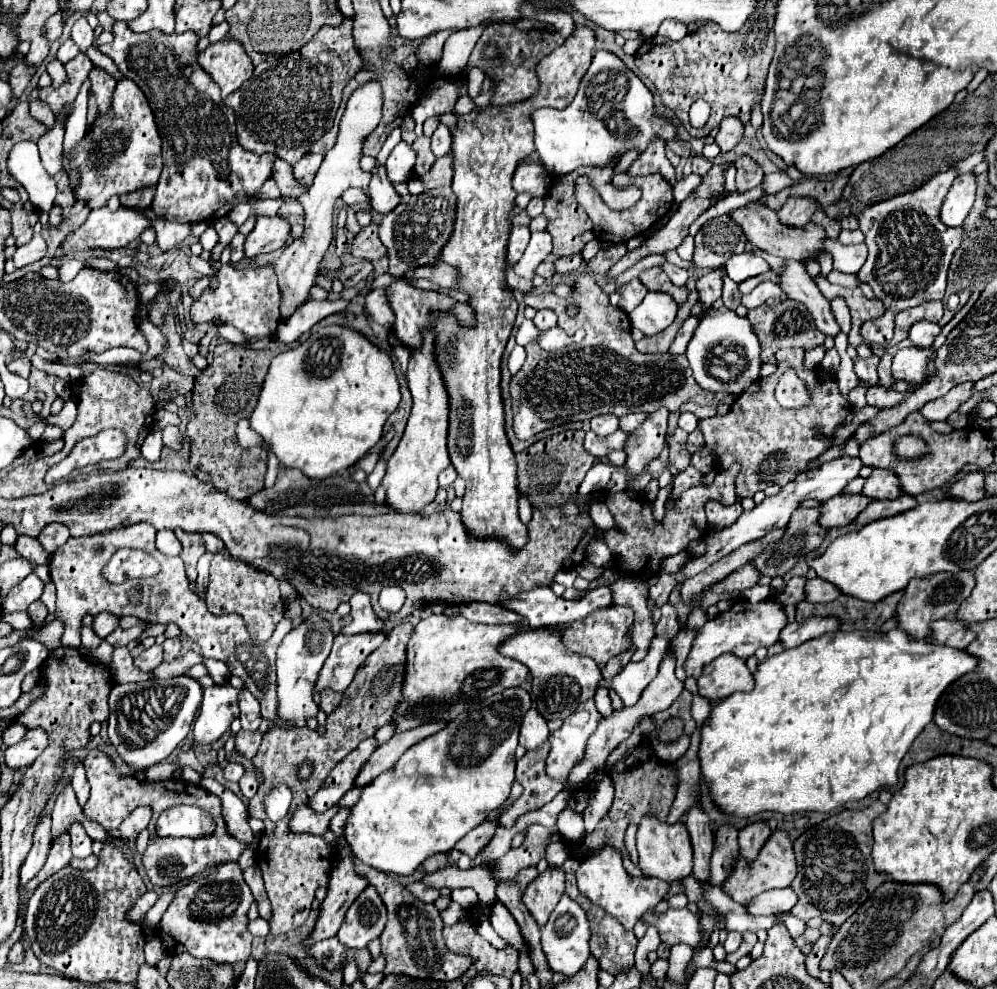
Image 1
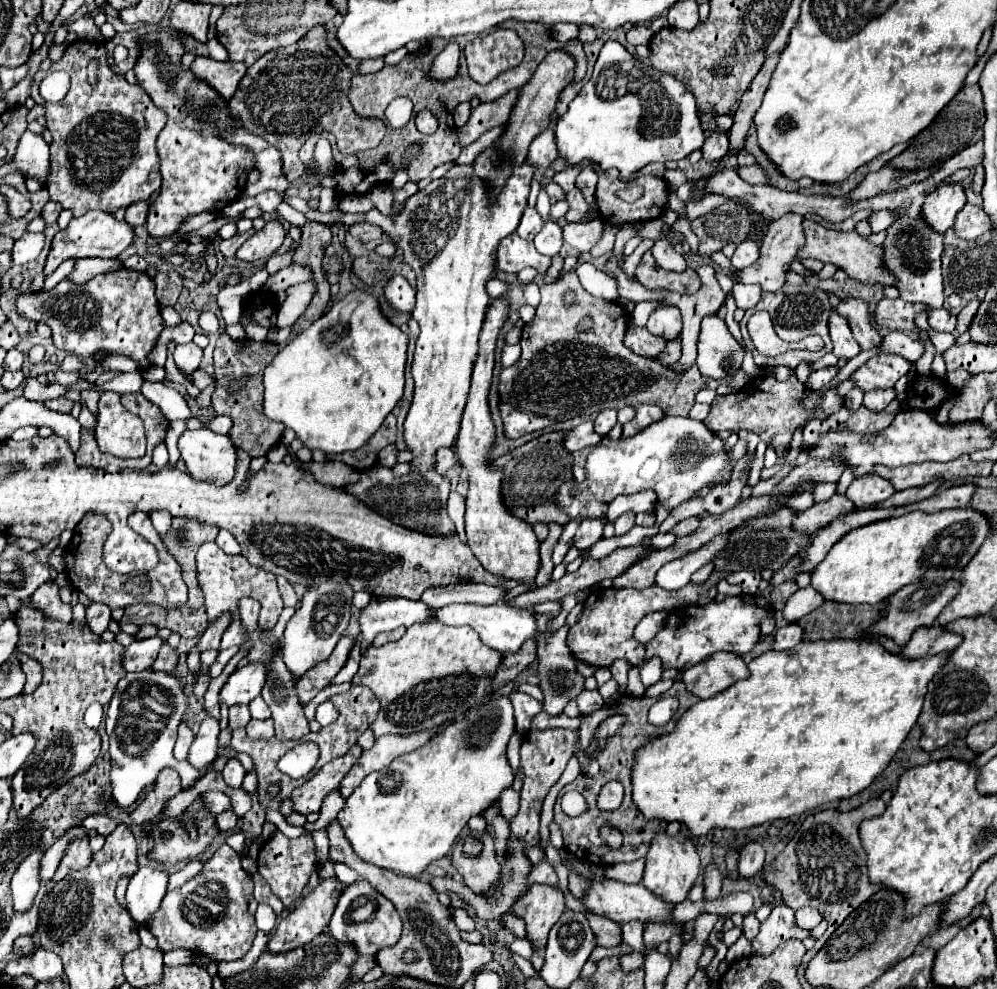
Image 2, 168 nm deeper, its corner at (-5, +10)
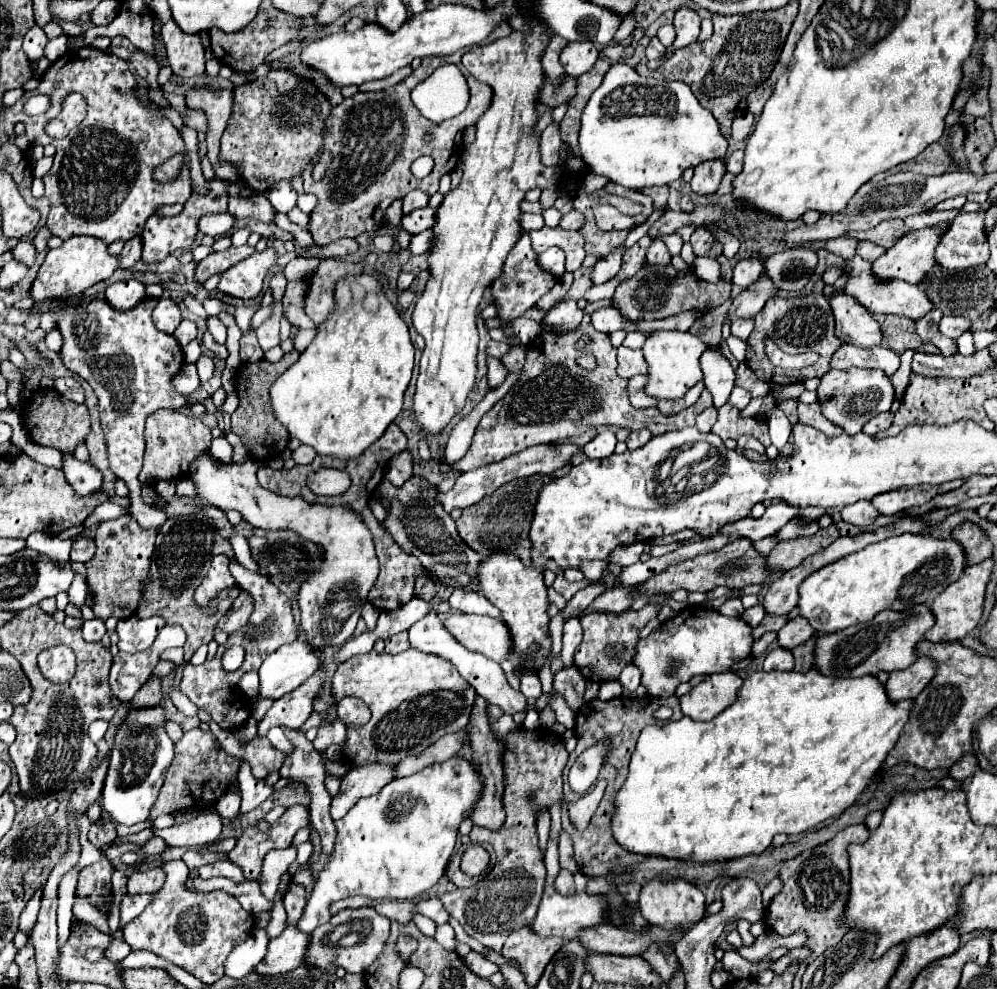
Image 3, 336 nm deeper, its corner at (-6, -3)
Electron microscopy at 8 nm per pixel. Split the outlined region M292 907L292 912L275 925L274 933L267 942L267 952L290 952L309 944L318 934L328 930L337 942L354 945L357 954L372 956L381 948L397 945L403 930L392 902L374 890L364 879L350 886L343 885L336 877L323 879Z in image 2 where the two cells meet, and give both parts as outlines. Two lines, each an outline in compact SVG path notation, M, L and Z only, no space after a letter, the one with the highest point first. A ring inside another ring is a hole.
M336 877L321 880L316 888L311 890L309 894L302 896L292 906L293 910L286 918L283 918L281 922L275 925L275 929L273 929L274 933L272 936L269 936L265 950L271 954L290 952L290 950L309 944L318 934L322 934L322 932L328 930L332 913L334 913L338 897L340 897L340 892L342 892L344 887L345 885Z
M364 879L342 889L328 927L337 942L354 945L356 953L364 956L376 955L381 948L397 945L402 930L402 922L392 902Z

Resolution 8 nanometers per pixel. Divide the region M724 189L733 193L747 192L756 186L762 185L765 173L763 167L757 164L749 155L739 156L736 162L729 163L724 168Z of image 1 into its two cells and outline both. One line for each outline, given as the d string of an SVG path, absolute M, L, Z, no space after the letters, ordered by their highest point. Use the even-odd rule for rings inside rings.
M739 156L737 161L733 163L736 169L736 191L743 193L762 185L766 174L763 167L757 164L751 156Z
M729 163L728 167L724 168L724 189L733 193L736 191L736 169L734 163Z

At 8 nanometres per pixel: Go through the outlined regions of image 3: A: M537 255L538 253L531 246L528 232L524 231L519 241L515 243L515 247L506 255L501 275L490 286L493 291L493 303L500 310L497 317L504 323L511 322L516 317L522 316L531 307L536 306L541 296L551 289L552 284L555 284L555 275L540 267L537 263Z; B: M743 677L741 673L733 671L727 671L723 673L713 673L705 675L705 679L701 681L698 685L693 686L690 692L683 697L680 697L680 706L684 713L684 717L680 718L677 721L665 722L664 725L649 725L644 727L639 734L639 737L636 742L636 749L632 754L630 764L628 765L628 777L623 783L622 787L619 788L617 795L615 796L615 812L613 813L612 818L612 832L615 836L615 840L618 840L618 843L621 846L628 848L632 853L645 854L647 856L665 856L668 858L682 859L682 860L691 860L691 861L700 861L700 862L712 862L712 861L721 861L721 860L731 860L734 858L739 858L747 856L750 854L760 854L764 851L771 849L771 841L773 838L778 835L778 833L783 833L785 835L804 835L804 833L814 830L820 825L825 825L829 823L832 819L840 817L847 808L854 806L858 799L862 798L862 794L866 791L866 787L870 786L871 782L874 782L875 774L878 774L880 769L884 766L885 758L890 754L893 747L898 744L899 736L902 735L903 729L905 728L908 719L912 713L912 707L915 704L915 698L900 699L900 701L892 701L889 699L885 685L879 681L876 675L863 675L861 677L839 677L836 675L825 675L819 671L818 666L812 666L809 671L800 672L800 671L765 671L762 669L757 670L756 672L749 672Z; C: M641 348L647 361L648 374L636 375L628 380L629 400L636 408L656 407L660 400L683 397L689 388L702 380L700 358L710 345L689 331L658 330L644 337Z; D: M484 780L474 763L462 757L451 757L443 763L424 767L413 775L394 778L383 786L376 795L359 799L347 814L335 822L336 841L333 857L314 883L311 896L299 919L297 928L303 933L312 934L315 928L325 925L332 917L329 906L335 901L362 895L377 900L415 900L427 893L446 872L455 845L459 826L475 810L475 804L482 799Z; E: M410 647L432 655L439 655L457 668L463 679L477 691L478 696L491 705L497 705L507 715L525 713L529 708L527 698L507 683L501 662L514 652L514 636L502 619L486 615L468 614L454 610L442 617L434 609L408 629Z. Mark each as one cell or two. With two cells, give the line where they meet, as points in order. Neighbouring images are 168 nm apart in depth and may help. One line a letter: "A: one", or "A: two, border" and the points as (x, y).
A: one
B: two, border (744, 677), (735, 700), (711, 718), (695, 720), (690, 716), (684, 716)
C: two, border (648, 373), (648, 381), (644, 385), (644, 390), (659, 400)
D: one
E: two, border (443, 617), (441, 620), (443, 626), (466, 648), (479, 652), (486, 658), (500, 663)

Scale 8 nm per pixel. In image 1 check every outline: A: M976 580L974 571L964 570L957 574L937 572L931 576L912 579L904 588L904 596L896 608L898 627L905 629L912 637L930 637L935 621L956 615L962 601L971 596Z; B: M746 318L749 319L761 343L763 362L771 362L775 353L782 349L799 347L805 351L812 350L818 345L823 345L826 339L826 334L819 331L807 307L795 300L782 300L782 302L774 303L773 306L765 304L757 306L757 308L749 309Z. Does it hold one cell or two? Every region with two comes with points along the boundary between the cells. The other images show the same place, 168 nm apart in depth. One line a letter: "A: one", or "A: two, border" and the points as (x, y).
A: one
B: one

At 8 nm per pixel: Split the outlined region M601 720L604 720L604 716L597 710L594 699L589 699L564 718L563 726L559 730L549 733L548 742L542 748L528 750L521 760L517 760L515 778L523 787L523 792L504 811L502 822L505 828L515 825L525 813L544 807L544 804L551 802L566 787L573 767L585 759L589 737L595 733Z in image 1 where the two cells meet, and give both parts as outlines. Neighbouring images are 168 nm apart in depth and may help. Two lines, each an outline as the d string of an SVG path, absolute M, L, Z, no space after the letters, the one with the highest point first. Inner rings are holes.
M589 699L587 702L579 704L571 715L564 718L563 726L559 730L549 733L550 750L546 757L545 772L552 780L559 782L563 788L569 782L569 775L573 771L573 767L585 759L589 737L595 733L601 720L604 720L604 716L597 710L594 699Z
M549 741L537 750L528 750L516 762L515 778L523 787L522 794L504 811L502 822L505 828L516 824L520 816L537 811L559 794L563 787L545 772Z

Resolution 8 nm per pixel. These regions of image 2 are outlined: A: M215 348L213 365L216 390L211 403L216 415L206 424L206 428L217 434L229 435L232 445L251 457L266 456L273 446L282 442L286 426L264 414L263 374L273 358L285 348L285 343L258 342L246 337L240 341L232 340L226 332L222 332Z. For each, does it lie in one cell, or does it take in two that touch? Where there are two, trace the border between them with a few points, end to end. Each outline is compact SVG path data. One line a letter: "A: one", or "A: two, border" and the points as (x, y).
A: two, border (216, 415), (227, 414), (230, 417), (232, 425), (228, 430), (229, 434)

